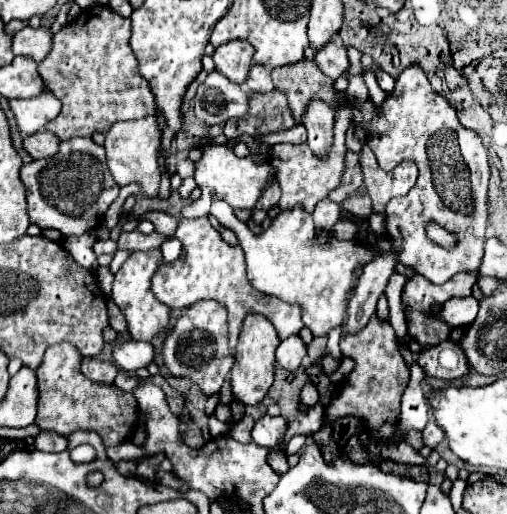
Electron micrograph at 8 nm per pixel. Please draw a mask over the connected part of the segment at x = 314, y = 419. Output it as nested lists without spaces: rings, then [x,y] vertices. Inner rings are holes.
[[[322,403],[310,407],[308,413],[300,413],[290,425],[288,425],[288,431],[286,431],[286,437],[284,437],[284,443],[278,447],[280,451],[286,449],[286,443],[290,437],[294,435],[300,435],[300,433],[316,433],[320,427],[322,427]]]

